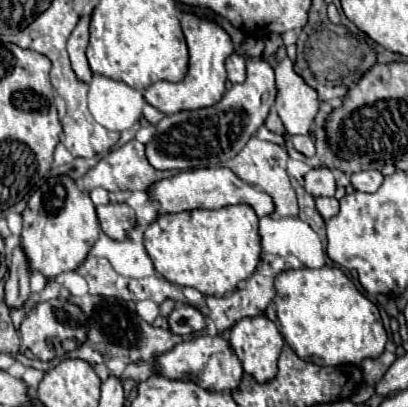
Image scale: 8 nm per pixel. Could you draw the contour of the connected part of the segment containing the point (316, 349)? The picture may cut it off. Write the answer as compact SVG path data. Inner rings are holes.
M338 267L282 271L276 281L278 329L292 351L316 365L360 365L368 357L378 357L388 341L378 307L368 301Z

